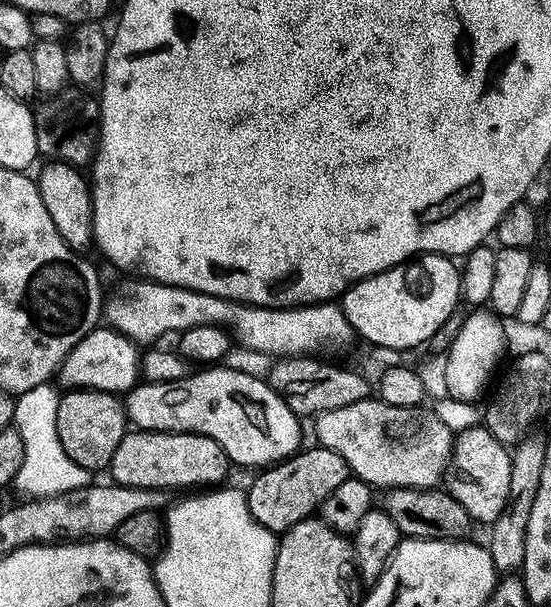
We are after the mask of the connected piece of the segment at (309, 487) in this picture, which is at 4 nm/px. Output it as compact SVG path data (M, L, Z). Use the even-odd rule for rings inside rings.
M312 444L309 450L307 448L301 449L291 458L261 469L257 474L260 475L253 480L252 487L247 487L246 490L250 512L266 529L273 532L283 532L294 524L313 517L319 511L320 505L326 500L326 496L330 496L330 492L334 492L334 488L338 488L338 484L342 484L342 480L349 478L350 471L346 460L342 460L342 456L338 456L338 452L319 444Z

